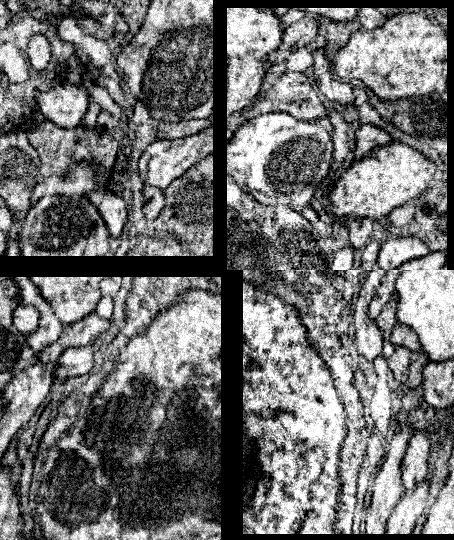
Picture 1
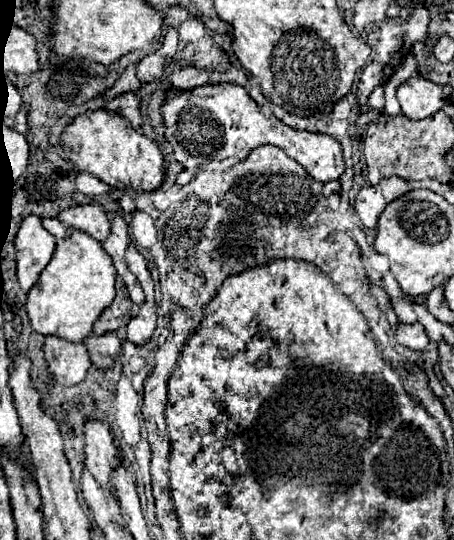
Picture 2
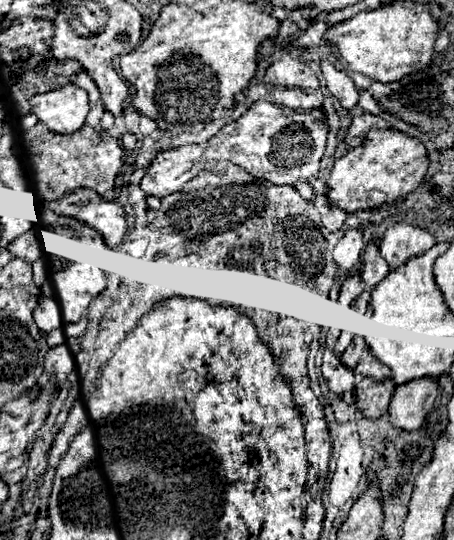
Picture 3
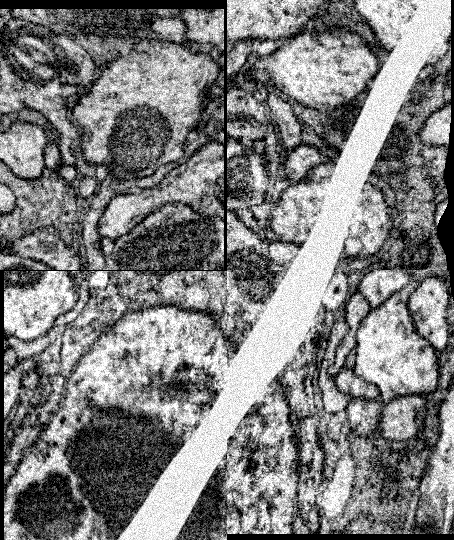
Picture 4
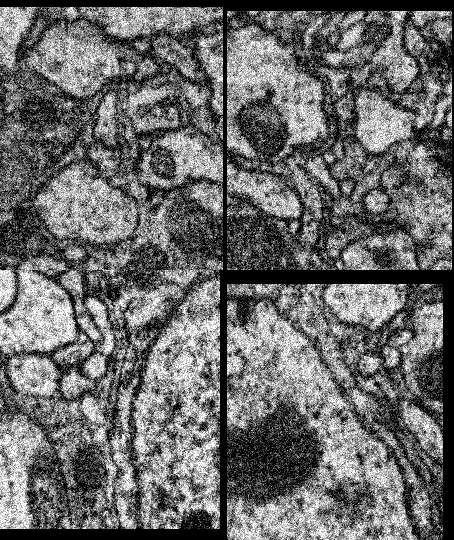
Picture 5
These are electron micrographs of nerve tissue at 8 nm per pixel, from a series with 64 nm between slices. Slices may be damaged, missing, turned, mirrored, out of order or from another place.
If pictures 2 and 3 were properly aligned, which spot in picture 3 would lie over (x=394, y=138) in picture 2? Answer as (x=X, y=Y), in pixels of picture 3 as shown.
(x=88, y=153)

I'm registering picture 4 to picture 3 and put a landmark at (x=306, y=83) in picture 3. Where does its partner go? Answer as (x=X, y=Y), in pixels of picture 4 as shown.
(x=252, y=110)

